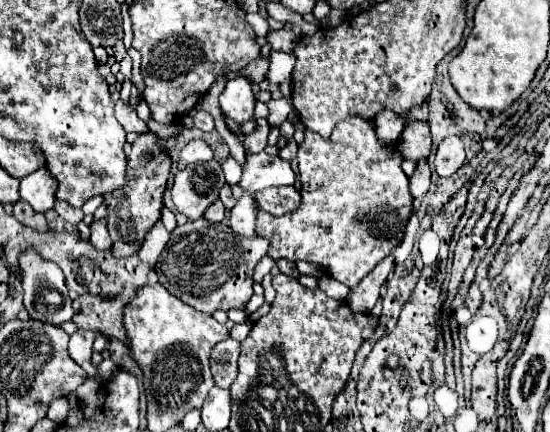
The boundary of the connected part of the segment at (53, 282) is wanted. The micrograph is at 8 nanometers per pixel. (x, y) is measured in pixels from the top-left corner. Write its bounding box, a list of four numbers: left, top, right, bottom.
[18,248,74,326]

